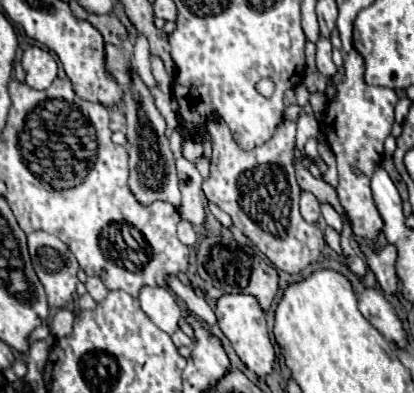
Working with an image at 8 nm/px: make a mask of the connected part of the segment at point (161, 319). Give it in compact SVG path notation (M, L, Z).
M144 287L140 291L140 307L142 311L166 333L174 333L178 329L178 321L182 317L180 305L170 289L164 287Z

